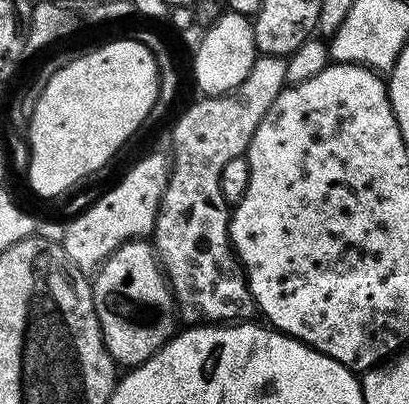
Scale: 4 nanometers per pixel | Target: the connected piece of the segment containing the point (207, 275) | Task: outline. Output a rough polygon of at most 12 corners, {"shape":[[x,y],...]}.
{"shape":[[258,54],[173,127],[151,242],[180,318],[254,318],[223,165],[288,83]]}

